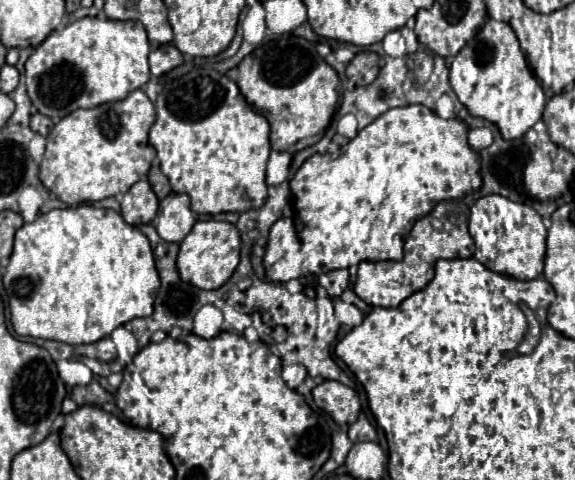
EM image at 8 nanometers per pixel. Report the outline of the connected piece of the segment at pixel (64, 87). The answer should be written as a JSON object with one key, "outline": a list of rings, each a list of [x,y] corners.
{"outline":[[[81,18],[53,30],[29,56],[25,64],[27,92],[37,112],[59,122],[77,108],[95,108],[105,102],[123,100],[129,92],[147,84],[151,74],[161,76],[177,68],[181,62],[183,54],[175,44],[163,44],[151,50],[143,24],[135,20]]]}

